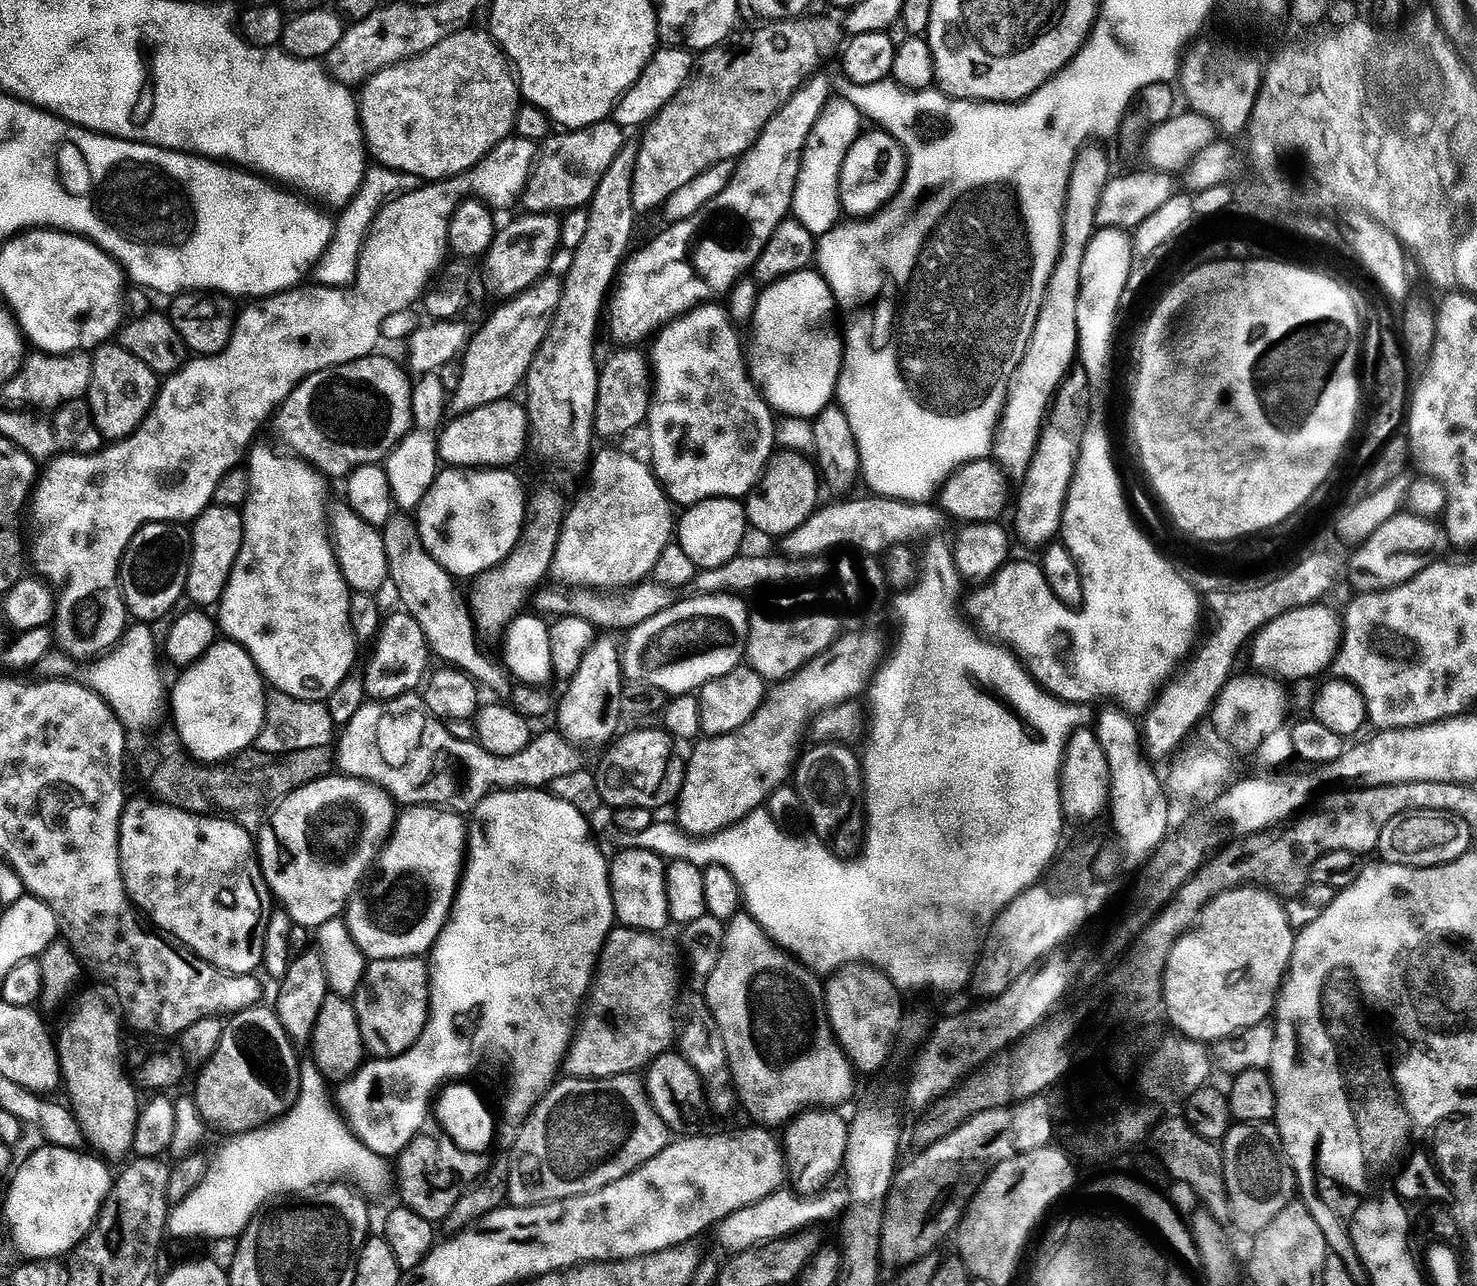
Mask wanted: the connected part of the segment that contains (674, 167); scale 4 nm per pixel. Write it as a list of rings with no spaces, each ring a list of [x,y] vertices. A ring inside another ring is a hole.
[[[776,18],[757,30],[748,48],[740,53],[727,52],[727,47],[717,46],[699,53],[692,69],[692,76],[662,106],[662,110],[643,129],[644,141],[639,141],[634,170],[634,202],[637,209],[659,209],[686,182],[698,178],[702,170],[714,166],[714,162],[736,160],[744,155],[762,134],[766,122],[777,110],[813,76],[821,71],[820,60],[841,51],[840,28],[832,20],[808,20],[809,18]]]

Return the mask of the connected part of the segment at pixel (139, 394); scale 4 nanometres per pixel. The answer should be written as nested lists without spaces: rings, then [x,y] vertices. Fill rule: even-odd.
[[[105,342],[92,352],[92,385],[86,398],[92,403],[94,418],[105,437],[123,438],[135,432],[148,416],[162,383],[161,373],[155,372],[150,362],[142,362],[126,346]]]

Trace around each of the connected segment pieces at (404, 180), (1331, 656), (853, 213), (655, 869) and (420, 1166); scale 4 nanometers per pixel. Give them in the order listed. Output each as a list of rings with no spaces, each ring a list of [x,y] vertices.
[[[376,164],[369,167],[367,174],[364,176],[364,183],[358,192],[352,198],[351,202],[337,217],[335,234],[331,238],[330,246],[320,256],[319,262],[312,271],[313,281],[320,285],[328,287],[343,287],[346,280],[351,277],[352,269],[348,262],[352,263],[358,256],[358,245],[361,245],[371,231],[371,221],[374,212],[379,211],[393,196],[399,196],[404,192],[416,190],[424,183],[423,177],[416,176],[410,172],[402,172],[397,169],[385,168],[383,165]]]
[[[1313,606],[1282,614],[1260,629],[1251,641],[1252,660],[1257,669],[1269,670],[1277,677],[1308,680],[1333,667],[1342,643],[1342,620],[1332,608]]]
[[[883,130],[865,131],[854,142],[840,175],[840,206],[848,218],[871,218],[892,203],[908,174],[904,147]]]
[[[651,847],[648,848],[628,848],[625,852],[620,852],[615,857],[611,857],[608,865],[608,881],[610,882],[610,890],[612,891],[612,901],[614,902],[614,910],[616,911],[616,919],[625,928],[634,928],[638,932],[654,932],[657,934],[663,933],[664,927],[669,927],[670,917],[668,914],[668,899],[666,898],[666,860],[660,856]]]
[[[421,1134],[415,1136],[406,1146],[406,1150],[400,1153],[398,1163],[400,1163],[400,1196],[403,1207],[408,1208],[414,1214],[418,1214],[423,1220],[433,1222],[443,1222],[458,1206],[458,1202],[468,1192],[468,1189],[479,1184],[488,1174],[490,1167],[489,1157],[485,1153],[467,1153],[466,1150],[459,1149],[454,1142],[444,1134],[438,1136],[428,1136]]]

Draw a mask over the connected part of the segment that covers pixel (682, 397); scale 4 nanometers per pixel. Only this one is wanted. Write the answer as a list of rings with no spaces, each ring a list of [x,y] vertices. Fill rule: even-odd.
[[[700,302],[682,312],[678,316],[673,316],[655,333],[656,341],[652,344],[652,354],[650,352],[650,368],[654,373],[654,387],[650,392],[650,403],[648,406],[648,416],[646,419],[646,429],[648,428],[648,440],[652,443],[652,456],[650,463],[656,470],[664,487],[667,488],[669,496],[677,505],[687,506],[696,504],[699,500],[705,500],[711,496],[738,496],[747,497],[760,483],[760,477],[764,475],[764,470],[768,466],[768,461],[772,459],[777,451],[776,426],[778,421],[777,413],[771,404],[764,397],[763,391],[755,378],[752,377],[750,367],[750,356],[746,351],[746,340],[740,337],[741,329],[731,318],[731,312],[727,303],[712,304],[716,302]]]

